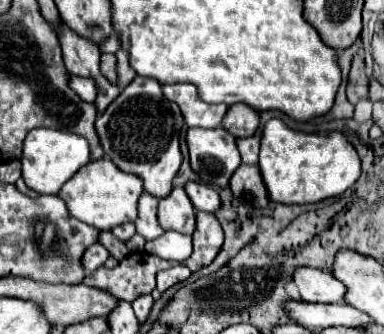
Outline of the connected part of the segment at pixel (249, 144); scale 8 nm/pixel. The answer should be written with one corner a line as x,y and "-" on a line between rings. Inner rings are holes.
251,135
245,139
237,139
237,147
241,153
241,159
247,165
257,165
259,163
259,147
261,147
261,135

